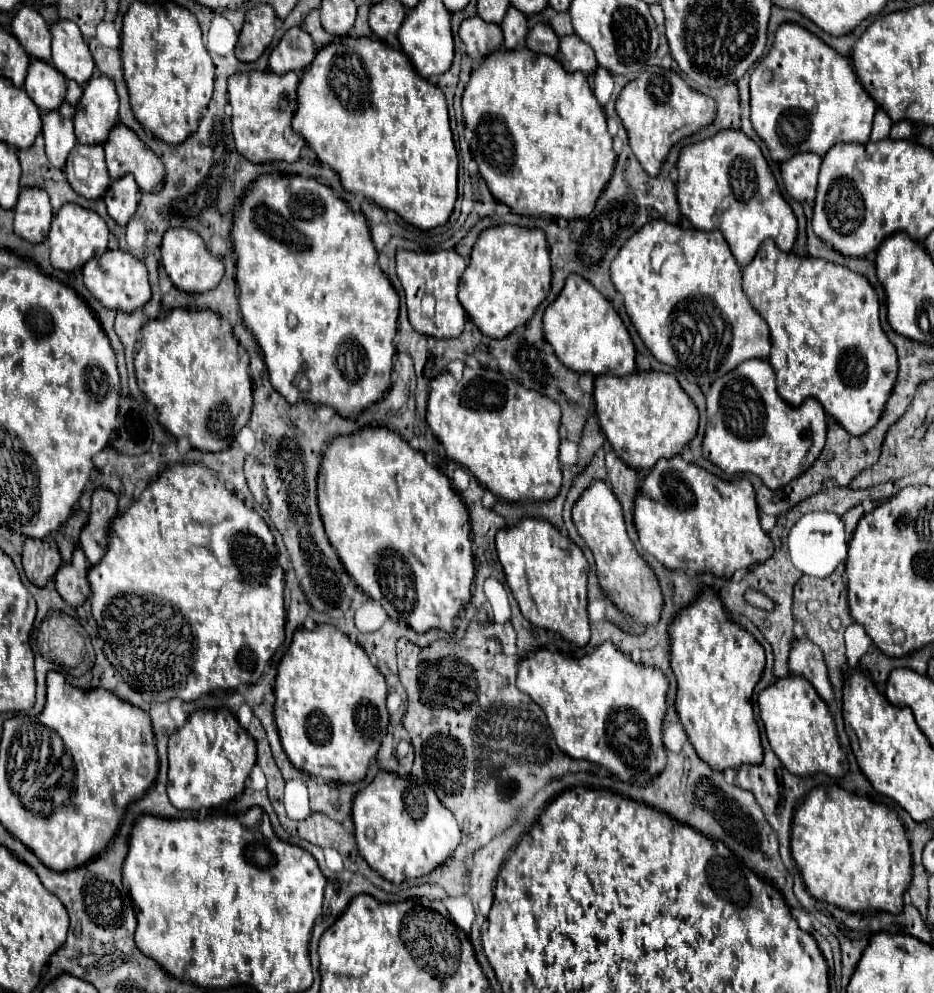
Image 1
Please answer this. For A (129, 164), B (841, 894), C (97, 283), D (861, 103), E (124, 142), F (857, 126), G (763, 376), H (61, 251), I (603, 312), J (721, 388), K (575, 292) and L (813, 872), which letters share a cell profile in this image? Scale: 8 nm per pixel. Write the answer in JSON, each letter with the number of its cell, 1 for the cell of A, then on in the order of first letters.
{"A":1,"B":2,"C":3,"D":4,"E":1,"F":4,"G":5,"H":6,"I":7,"J":5,"K":7,"L":2}

